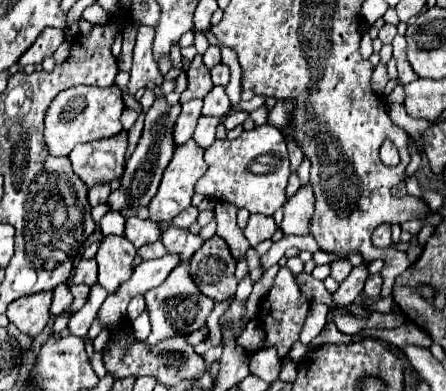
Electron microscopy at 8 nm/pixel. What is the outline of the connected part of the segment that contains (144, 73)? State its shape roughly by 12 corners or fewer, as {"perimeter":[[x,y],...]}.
{"perimeter":[[139,26],[129,94],[163,76],[153,60],[155,30]]}

